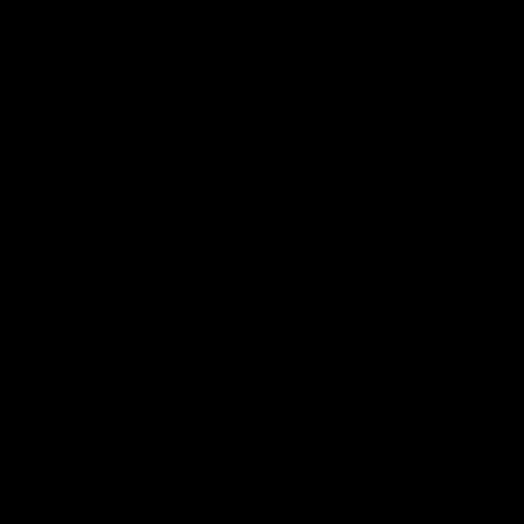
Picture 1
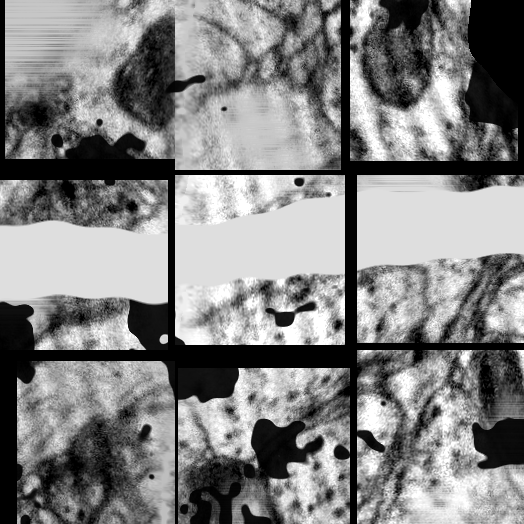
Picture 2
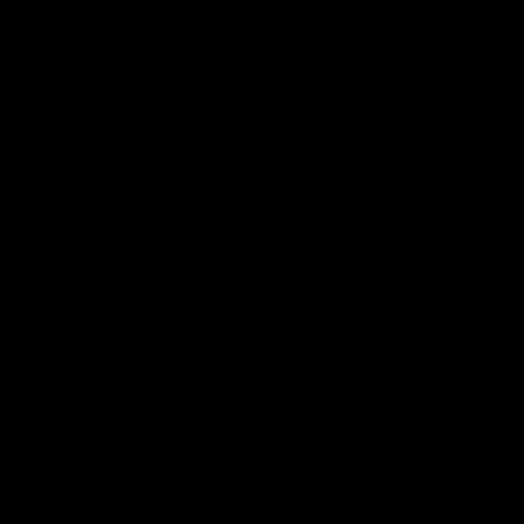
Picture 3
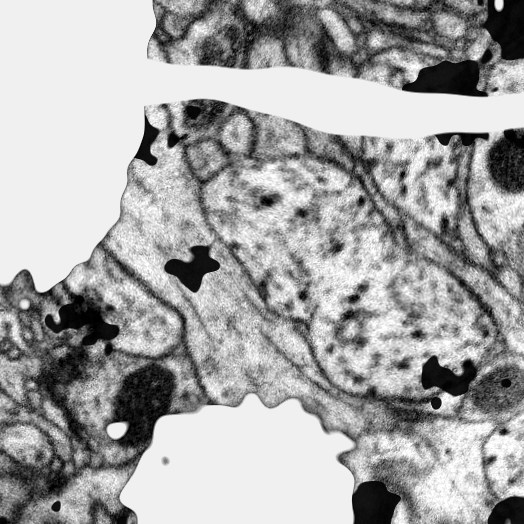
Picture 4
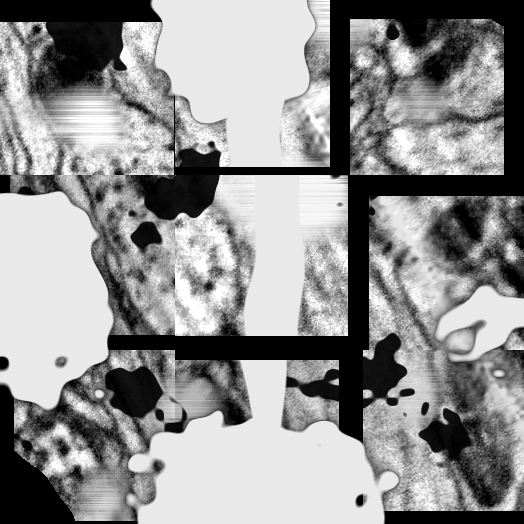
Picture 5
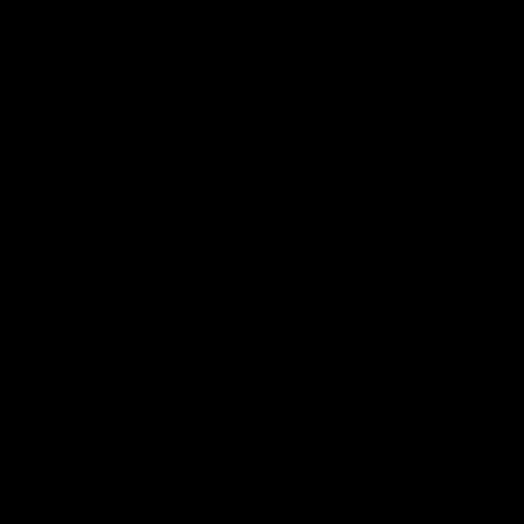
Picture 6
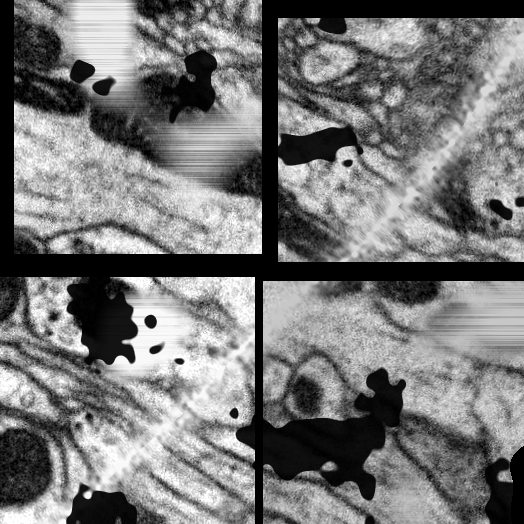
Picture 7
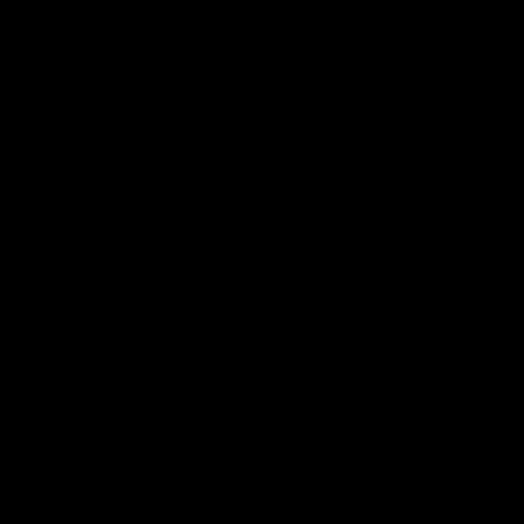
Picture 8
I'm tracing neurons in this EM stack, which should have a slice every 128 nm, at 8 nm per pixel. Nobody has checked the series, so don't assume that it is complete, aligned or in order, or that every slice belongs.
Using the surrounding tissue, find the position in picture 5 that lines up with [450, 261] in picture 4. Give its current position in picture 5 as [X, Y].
[74, 188]

